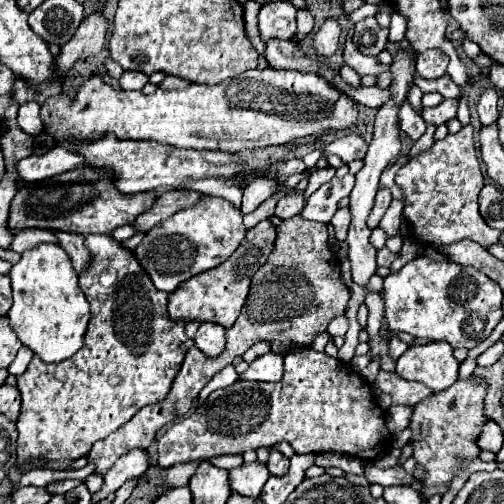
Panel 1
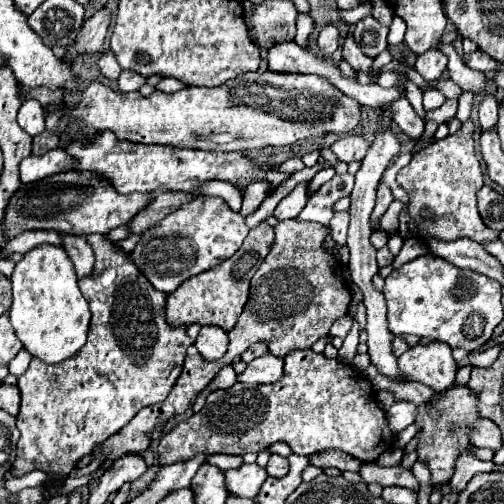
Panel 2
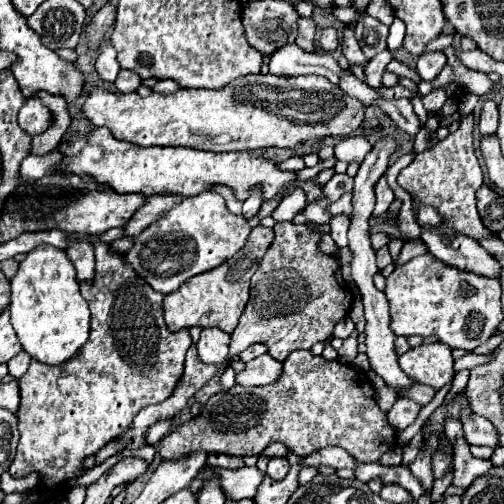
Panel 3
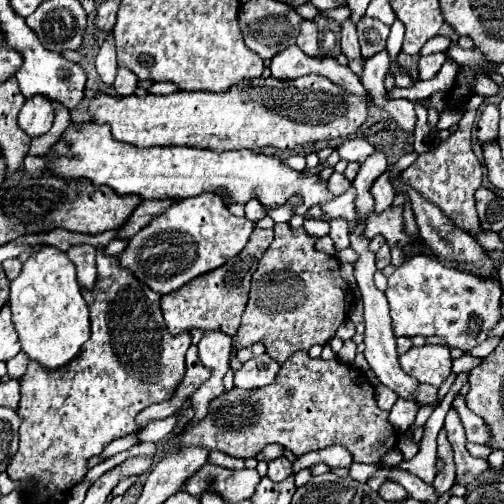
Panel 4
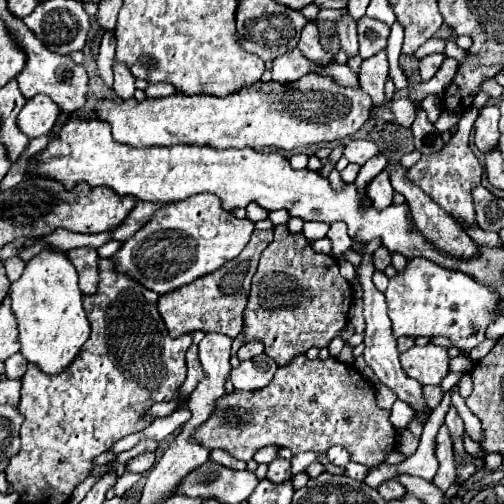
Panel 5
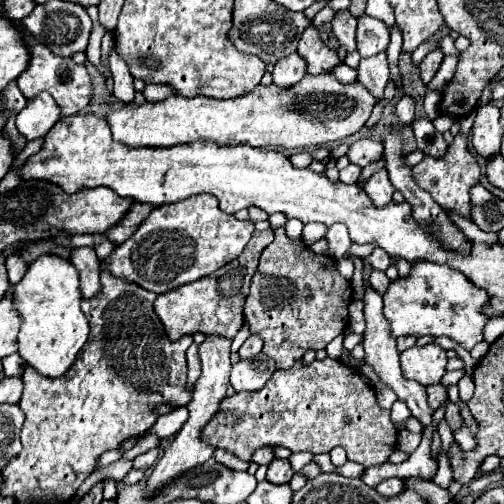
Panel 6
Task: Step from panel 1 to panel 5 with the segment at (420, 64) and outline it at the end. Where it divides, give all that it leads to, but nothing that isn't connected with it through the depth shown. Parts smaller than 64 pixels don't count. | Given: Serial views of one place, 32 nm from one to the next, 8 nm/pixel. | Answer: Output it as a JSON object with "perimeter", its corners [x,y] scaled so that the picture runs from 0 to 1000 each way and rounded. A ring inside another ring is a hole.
{"perimeter":[[[853,107],[853,111],[837,115],[833,119],[833,151],[837,151],[837,159],[853,159],[869,143],[869,135],[877,131],[881,115],[885,115],[881,107]]]}

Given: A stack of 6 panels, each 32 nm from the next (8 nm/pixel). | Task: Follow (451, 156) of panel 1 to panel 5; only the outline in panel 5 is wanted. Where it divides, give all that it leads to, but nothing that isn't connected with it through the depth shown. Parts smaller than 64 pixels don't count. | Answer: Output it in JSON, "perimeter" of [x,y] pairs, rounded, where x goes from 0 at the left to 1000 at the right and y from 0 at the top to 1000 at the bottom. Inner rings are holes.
{"perimeter":[[[929,214],[917,226],[917,234],[909,242],[909,258],[905,258],[905,266],[897,266],[893,282],[885,282],[877,290],[877,298],[869,298],[861,306],[837,306],[837,313],[806,341],[810,357],[821,369],[837,373],[837,381],[849,385],[869,409],[877,409],[877,417],[889,429],[897,429],[901,437],[917,437],[929,448],[944,448],[937,373],[952,369],[952,353],[956,353],[956,329],[933,298],[933,262],[937,262],[944,230],[948,230],[948,218]]]}

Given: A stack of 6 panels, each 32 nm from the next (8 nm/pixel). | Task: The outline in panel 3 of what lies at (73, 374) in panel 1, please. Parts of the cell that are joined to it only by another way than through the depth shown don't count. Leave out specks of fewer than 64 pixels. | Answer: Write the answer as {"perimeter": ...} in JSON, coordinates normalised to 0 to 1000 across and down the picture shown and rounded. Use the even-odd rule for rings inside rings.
{"perimeter":[[[183,468],[179,476],[190,500],[190,544],[183,556],[159,560],[159,579],[175,595],[183,619],[175,679],[143,706],[143,714],[115,722],[111,730],[63,714],[56,738],[36,754],[44,786],[32,817],[40,877],[20,940],[44,948],[60,937],[79,937],[87,948],[79,960],[83,976],[111,972],[131,960],[131,952],[159,944],[163,913],[171,905],[190,901],[210,877],[238,865],[282,810],[325,798],[365,738],[365,706],[381,683],[381,671],[365,651],[357,659],[333,655],[321,611],[325,583],[310,579],[282,548],[274,548],[242,504],[222,500],[218,484],[202,480],[194,468]]]}

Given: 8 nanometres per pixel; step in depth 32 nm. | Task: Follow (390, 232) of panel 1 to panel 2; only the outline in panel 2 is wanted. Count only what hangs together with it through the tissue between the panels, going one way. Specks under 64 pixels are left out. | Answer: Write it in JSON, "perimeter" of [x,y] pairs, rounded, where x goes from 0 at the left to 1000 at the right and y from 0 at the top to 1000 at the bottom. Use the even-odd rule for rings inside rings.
{"perimeter":[[[784,395],[754,437],[756,454],[764,456],[774,466],[786,462],[792,448],[790,431],[798,413],[798,401]]]}

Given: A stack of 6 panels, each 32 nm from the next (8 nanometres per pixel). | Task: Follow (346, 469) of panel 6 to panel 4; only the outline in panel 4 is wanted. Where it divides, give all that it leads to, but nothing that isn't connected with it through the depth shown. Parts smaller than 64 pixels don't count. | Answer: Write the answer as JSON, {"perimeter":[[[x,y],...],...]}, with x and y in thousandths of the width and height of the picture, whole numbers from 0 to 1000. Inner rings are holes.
{"perimeter":[[[698,921],[694,925],[694,944],[710,956],[726,956],[734,944],[742,944],[750,933],[758,933],[754,921]]]}

